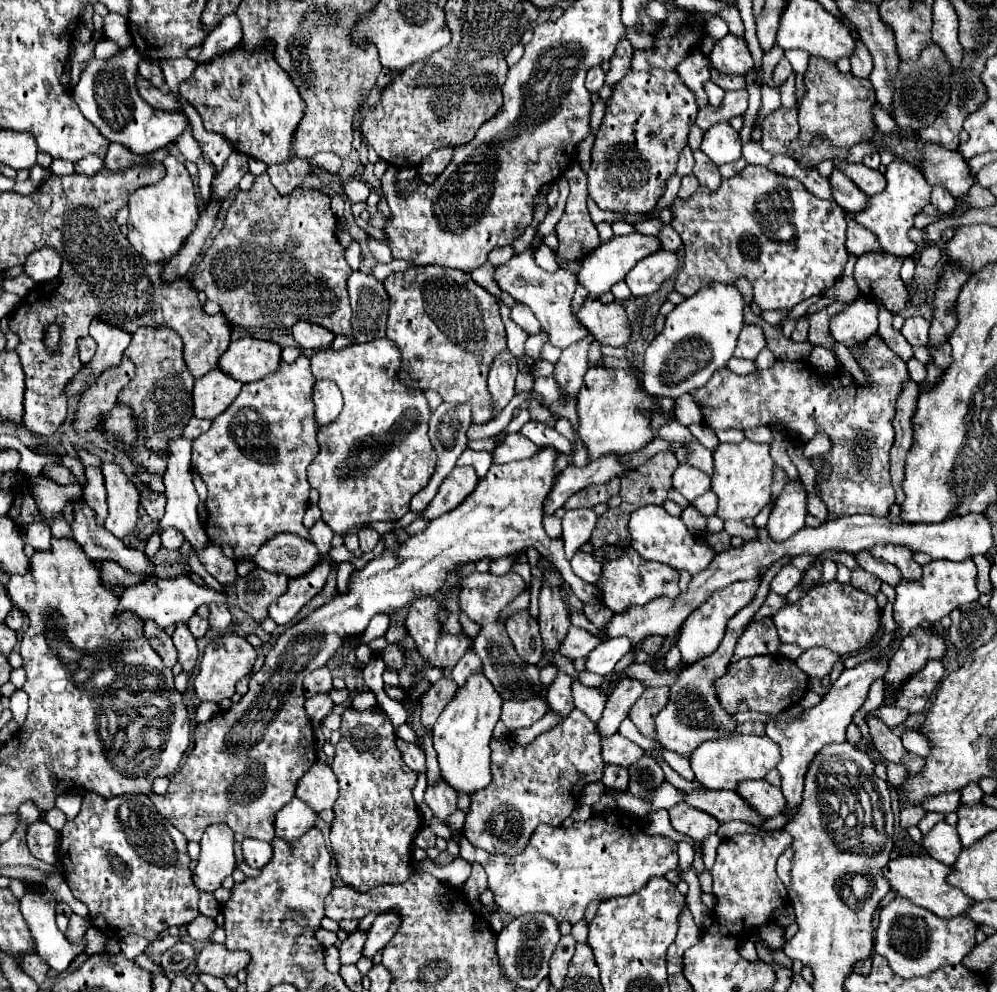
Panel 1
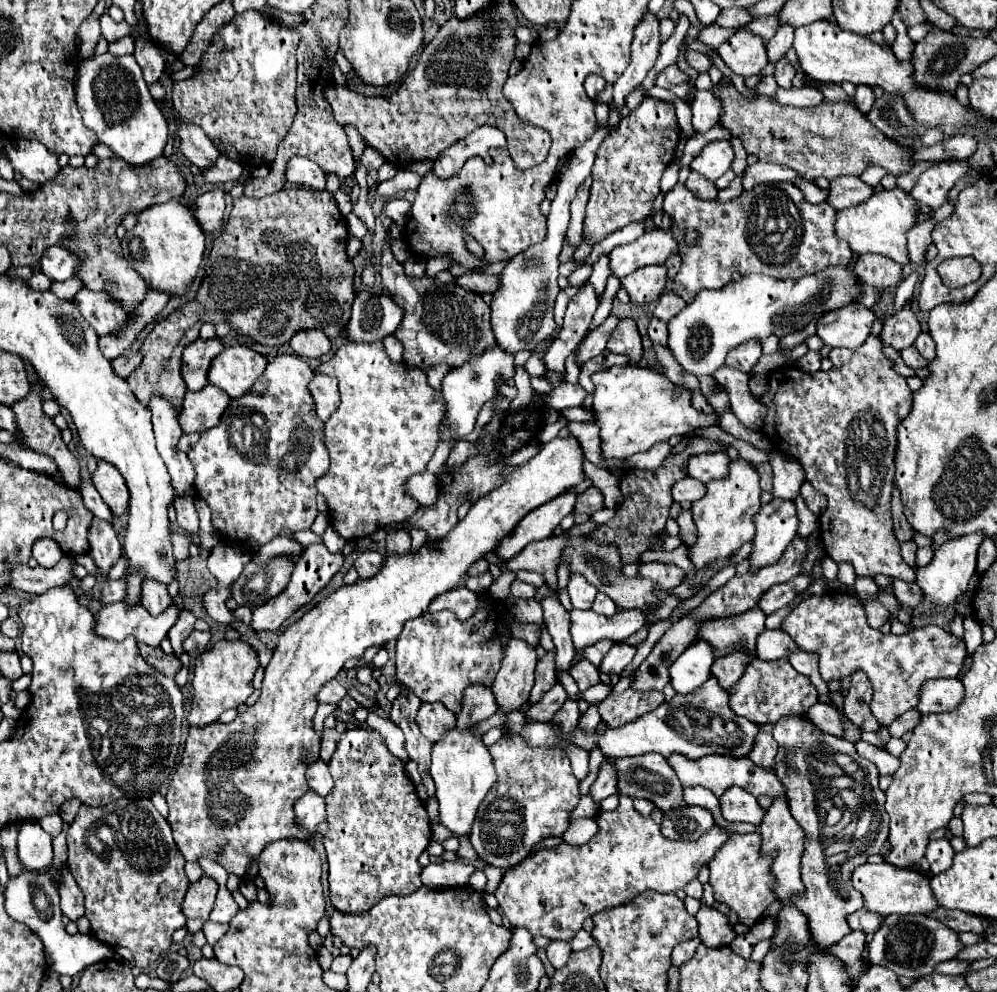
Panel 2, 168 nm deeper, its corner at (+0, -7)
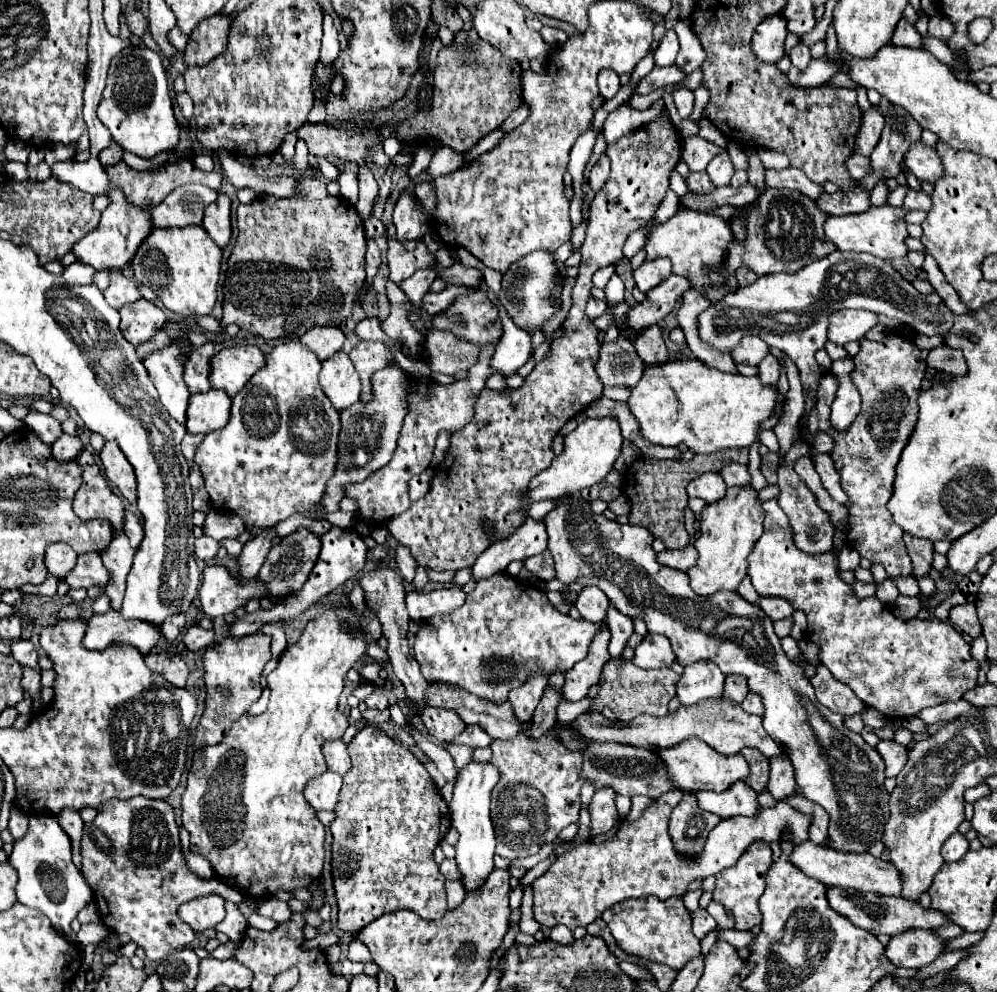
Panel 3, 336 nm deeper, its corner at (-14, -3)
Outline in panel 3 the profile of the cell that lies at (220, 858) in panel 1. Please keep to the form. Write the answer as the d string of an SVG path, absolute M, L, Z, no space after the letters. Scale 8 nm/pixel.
M206 895L206 897L192 899L190 903L184 903L178 911L182 921L186 921L198 933L208 927L214 927L226 915L224 899L220 895Z

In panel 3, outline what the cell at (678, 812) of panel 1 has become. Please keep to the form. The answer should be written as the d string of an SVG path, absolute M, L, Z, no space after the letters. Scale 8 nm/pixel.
M684 793L678 807L674 807L670 817L670 835L678 851L694 853L702 847L708 833L718 825L720 817L710 811L698 809L698 799L690 793Z

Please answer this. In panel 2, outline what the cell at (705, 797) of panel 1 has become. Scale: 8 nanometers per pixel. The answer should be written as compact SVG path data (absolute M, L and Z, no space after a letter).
M646 753L646 755L638 755L638 757L622 757L622 759L614 759L612 765L614 765L616 777L618 777L616 787L618 787L620 795L628 795L634 799L648 799L664 813L678 805L684 805L680 781L678 781L676 773L672 773L670 765L666 763L666 759L662 755Z

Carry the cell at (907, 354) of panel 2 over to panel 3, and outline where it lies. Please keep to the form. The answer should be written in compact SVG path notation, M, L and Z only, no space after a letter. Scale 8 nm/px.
M946 345L932 349L932 351L928 353L926 363L928 363L928 367L932 367L932 369L946 371L946 373L952 373L952 375L962 375L962 373L966 373L966 363L964 363L962 351L948 349Z

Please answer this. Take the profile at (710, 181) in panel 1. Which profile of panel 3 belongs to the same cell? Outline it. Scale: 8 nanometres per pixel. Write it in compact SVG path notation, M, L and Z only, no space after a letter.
M702 171L702 173L690 173L690 175L688 175L688 179L686 179L686 183L688 183L690 191L700 193L700 195L712 193L712 191L716 189L716 187L714 187L714 183L710 181L710 177L706 175L706 171Z

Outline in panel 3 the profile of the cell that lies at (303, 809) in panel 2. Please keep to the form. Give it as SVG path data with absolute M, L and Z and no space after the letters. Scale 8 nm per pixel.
M322 773L310 785L306 787L306 801L316 809L316 811L334 811L338 803L338 793L342 787L342 777L336 773Z

